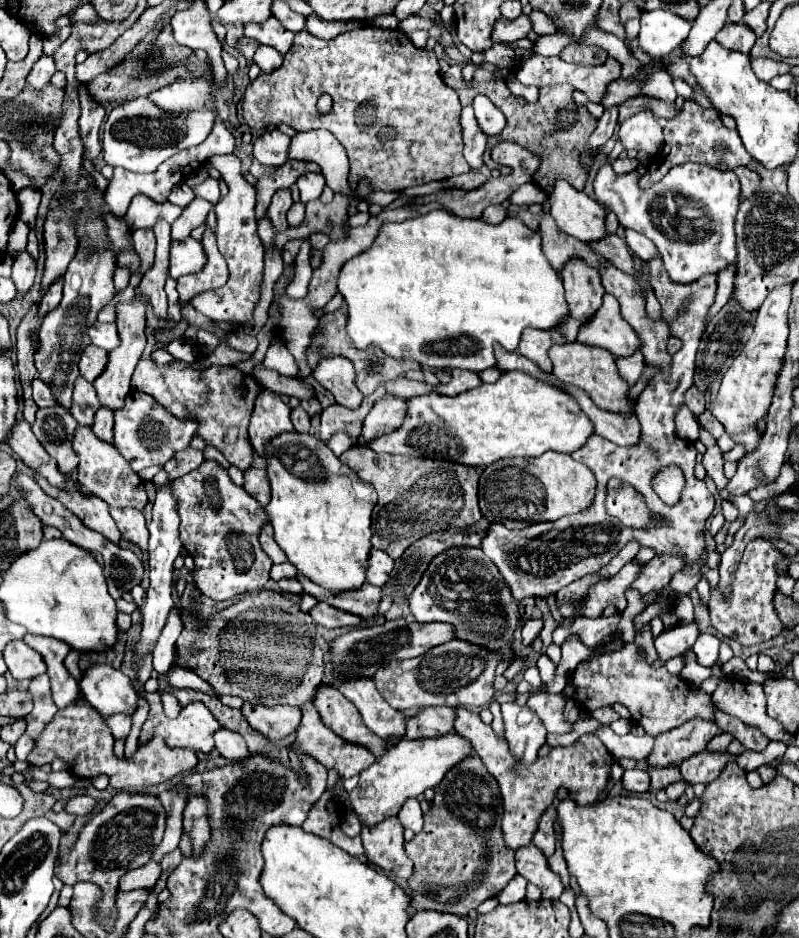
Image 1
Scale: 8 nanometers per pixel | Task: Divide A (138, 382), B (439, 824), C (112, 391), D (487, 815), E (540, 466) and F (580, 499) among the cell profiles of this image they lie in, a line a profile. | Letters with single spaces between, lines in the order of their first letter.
A
B D
C
E F

